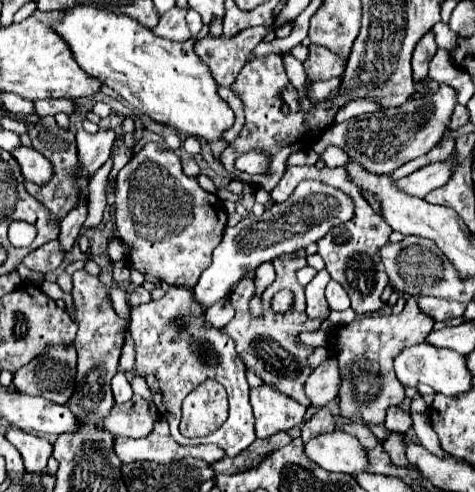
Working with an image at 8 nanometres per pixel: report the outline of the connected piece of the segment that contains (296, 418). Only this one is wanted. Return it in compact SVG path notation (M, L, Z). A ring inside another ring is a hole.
M262 385L250 391L250 403L256 417L256 435L268 439L280 431L290 431L304 423L306 407L292 401L288 395L276 393L272 387Z

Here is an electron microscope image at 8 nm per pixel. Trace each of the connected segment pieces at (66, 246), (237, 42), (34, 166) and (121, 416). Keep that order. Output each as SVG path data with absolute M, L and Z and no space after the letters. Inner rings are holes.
M80 193L78 197L78 205L62 219L62 229L60 229L60 243L62 243L62 249L64 251L70 251L84 221L86 221L86 215L88 215L88 199Z
M248 27L232 37L228 35L206 35L204 39L198 39L194 45L194 51L198 57L210 67L214 79L222 87L232 87L238 73L242 71L244 63L248 61L248 55L252 49L264 39L268 31L274 27ZM244 33L248 43L244 41Z
M18 147L16 151L12 151L12 155L20 163L20 169L22 169L22 175L26 177L26 181L34 181L38 185L44 185L54 177L52 163L36 149Z
M134 395L128 403L114 405L112 413L100 423L102 429L108 429L114 435L124 437L146 437L152 431L156 415L148 413L148 401Z

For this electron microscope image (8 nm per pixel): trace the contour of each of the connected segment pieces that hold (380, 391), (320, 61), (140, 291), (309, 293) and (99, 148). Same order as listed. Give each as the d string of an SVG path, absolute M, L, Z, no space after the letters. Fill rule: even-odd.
M408 299L398 315L358 315L352 323L332 327L328 335L328 349L338 359L340 391L338 391L338 415L342 419L360 419L366 425L384 423L386 411L404 401L404 385L398 381L392 361L410 345L426 341L434 321L420 313L418 301Z
M310 45L308 49L310 53L308 53L308 59L304 61L304 69L310 81L328 81L344 73L346 61L340 61L336 53L328 53L328 49L322 49L318 45Z
M136 287L132 293L130 293L130 299L128 299L128 303L130 305L140 305L140 303L148 303L152 297L150 297L150 293L144 289L144 287Z
M322 269L316 273L316 277L306 285L306 313L310 319L328 319L330 315L330 307L324 295L324 289L331 280L326 269Z
M78 129L76 133L76 145L78 145L78 175L84 173L96 173L106 159L110 157L112 145L114 145L114 131L98 131L96 135L84 133L84 129Z

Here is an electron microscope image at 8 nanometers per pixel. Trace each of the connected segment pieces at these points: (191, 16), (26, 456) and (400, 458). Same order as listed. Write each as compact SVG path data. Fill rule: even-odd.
M189 7L188 15L186 15L186 21L188 21L188 27L190 27L191 35L198 35L203 27L203 22L200 14Z
M10 429L6 439L22 453L26 471L32 475L42 475L46 471L46 463L52 455L52 443L34 433L26 433L22 429Z
M388 431L388 439L384 441L384 447L386 447L386 453L392 457L392 461L396 465L404 465L408 463L406 461L406 447L404 447L404 437L402 433L396 433L396 431Z

